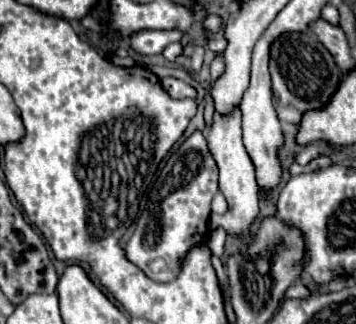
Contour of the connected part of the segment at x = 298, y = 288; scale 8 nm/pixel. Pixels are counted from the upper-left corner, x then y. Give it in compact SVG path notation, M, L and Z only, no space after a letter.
M294 283L290 285L288 293L284 295L284 299L306 299L308 297L308 287L302 283Z

